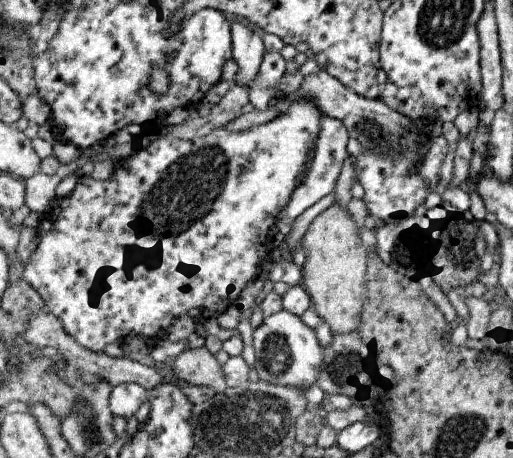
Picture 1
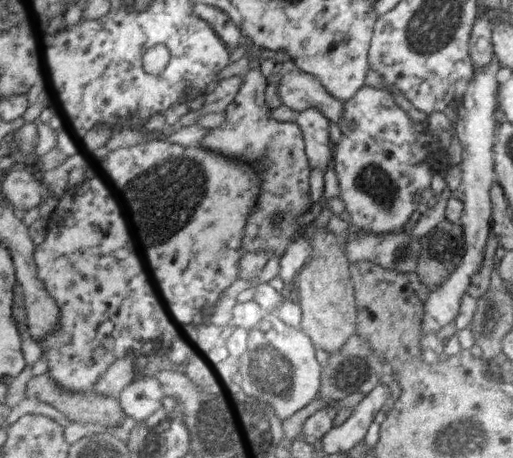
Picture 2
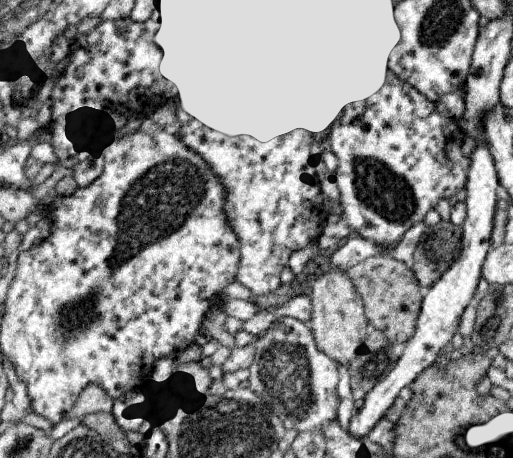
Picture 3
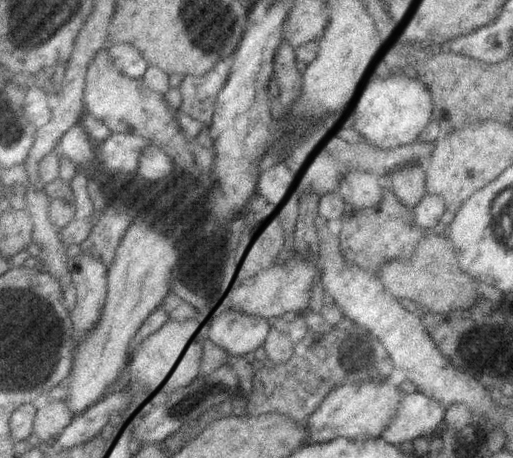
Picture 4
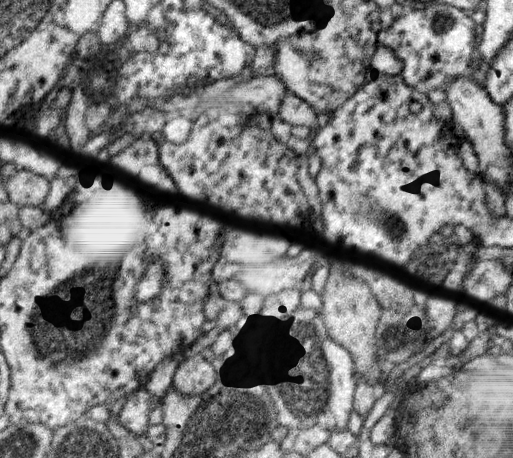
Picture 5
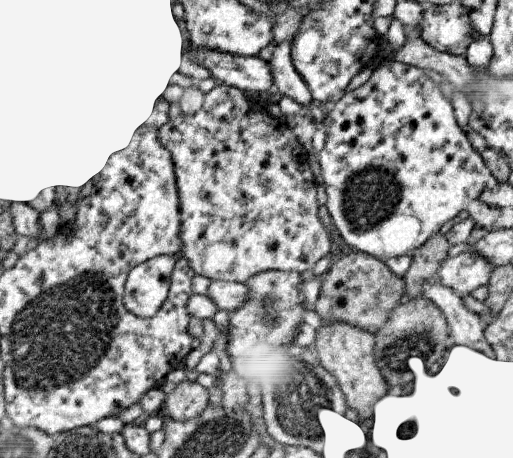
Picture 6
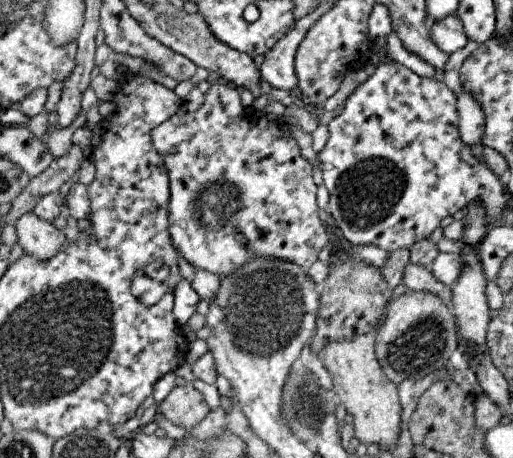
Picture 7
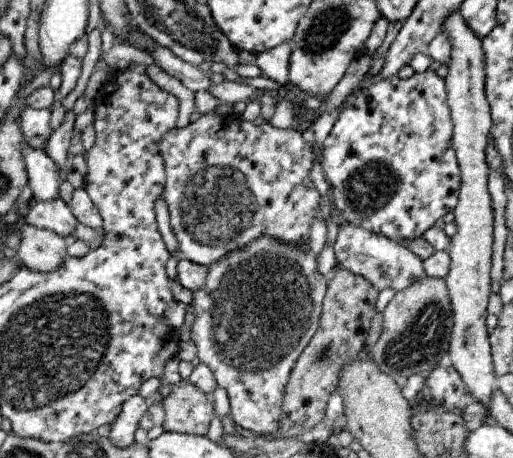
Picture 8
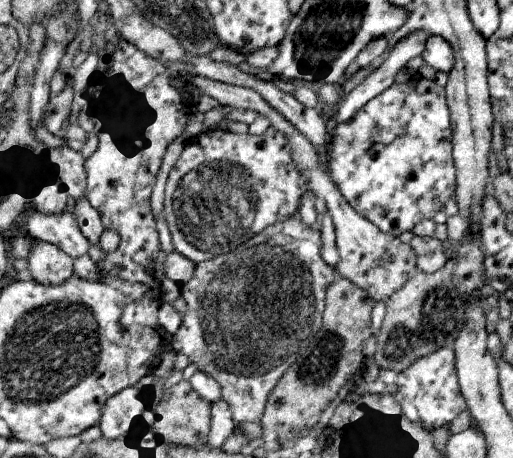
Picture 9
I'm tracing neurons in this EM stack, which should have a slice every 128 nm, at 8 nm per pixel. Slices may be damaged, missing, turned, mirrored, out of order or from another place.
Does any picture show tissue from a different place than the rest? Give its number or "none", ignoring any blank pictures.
4

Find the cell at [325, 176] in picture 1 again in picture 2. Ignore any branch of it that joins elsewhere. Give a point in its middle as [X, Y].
[319, 147]

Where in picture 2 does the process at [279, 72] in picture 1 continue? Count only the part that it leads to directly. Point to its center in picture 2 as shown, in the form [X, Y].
[278, 149]

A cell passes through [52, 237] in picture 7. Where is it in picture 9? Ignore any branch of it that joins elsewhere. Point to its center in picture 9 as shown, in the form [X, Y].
[49, 266]

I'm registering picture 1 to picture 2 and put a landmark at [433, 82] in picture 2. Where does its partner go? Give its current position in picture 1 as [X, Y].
[440, 79]

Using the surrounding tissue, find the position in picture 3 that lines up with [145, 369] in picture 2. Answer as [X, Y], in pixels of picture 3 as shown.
[133, 375]

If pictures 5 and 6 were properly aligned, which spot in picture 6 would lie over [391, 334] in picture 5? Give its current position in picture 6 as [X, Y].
[382, 355]

